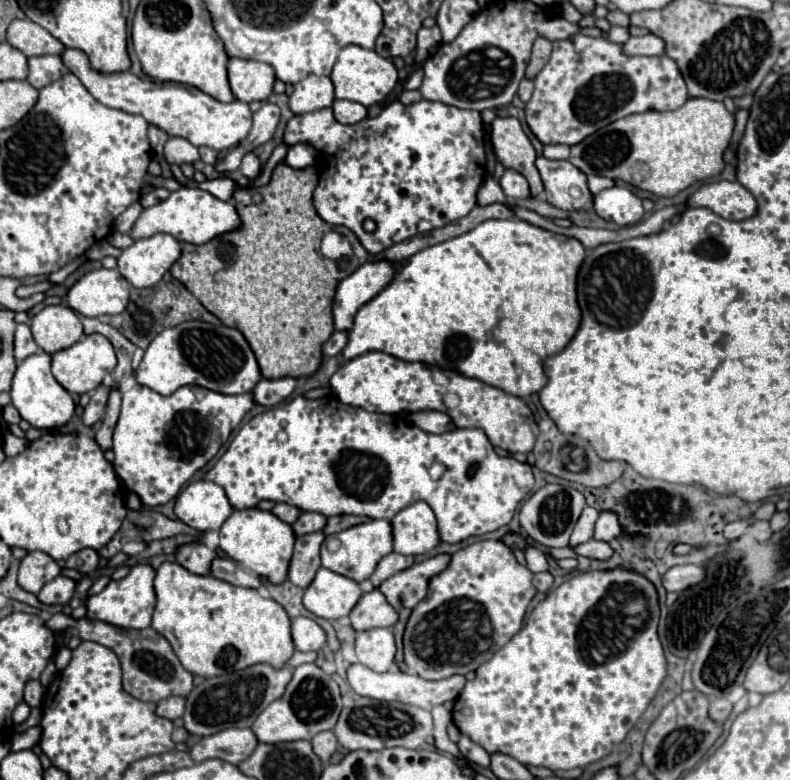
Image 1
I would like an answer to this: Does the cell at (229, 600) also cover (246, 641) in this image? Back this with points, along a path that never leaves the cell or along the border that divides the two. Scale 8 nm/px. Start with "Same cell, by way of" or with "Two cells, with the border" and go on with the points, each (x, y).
Same cell, by way of (239, 621), (245, 630)

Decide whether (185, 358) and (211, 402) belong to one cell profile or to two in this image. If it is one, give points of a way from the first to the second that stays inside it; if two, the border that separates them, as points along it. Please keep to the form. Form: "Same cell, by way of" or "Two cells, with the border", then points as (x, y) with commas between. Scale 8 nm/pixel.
Two cells, with the border (161, 395), (172, 395), (180, 387), (185, 387), (186, 385), (197, 385), (198, 387), (217, 391), (224, 395), (250, 393)

